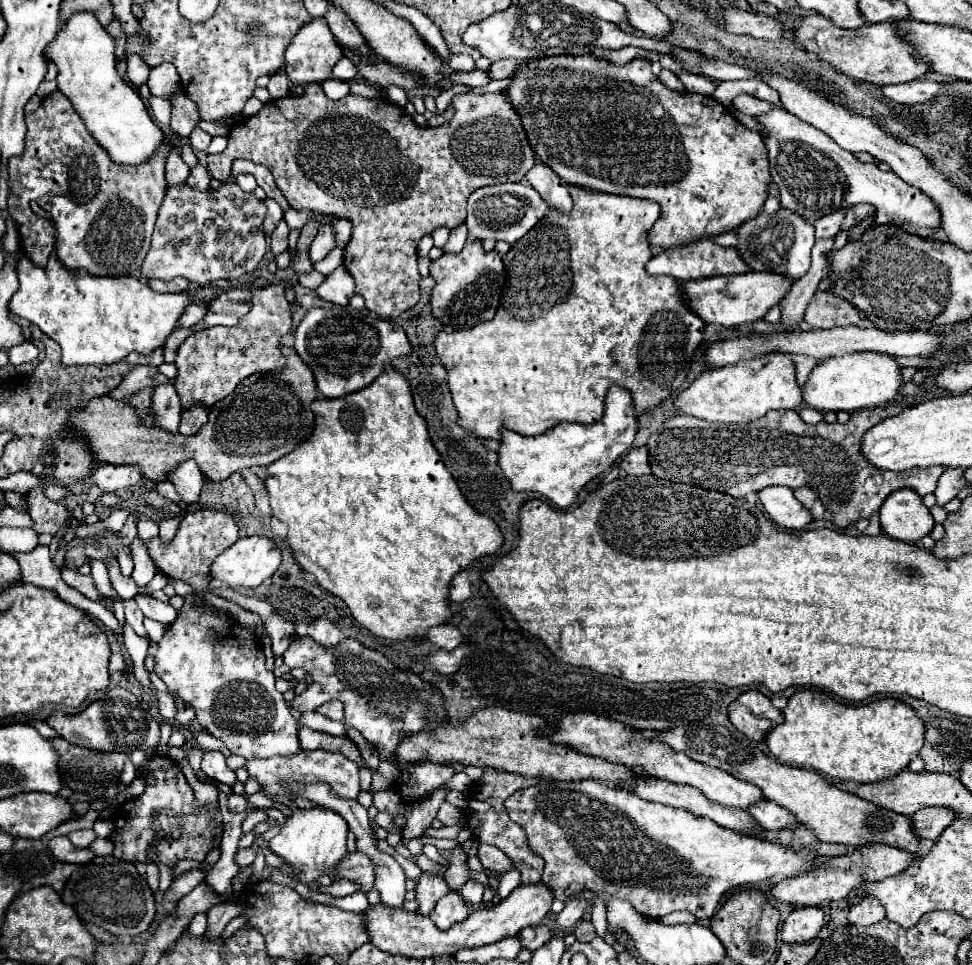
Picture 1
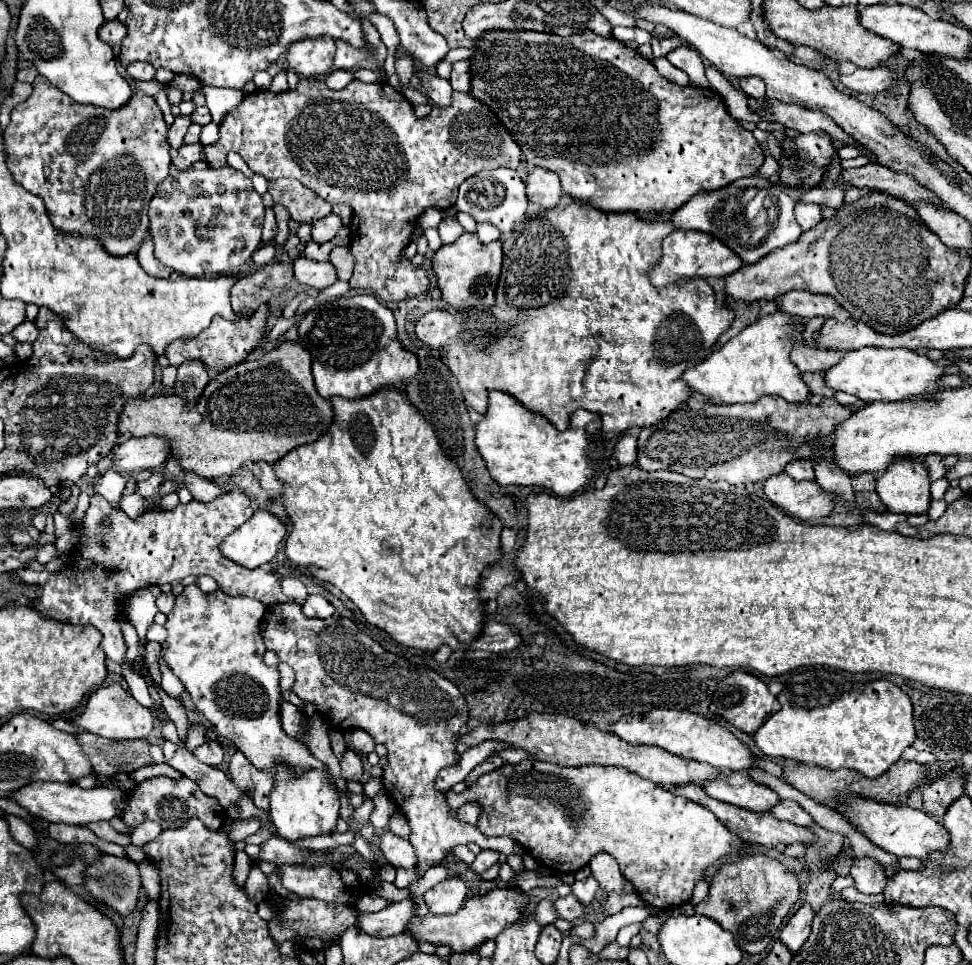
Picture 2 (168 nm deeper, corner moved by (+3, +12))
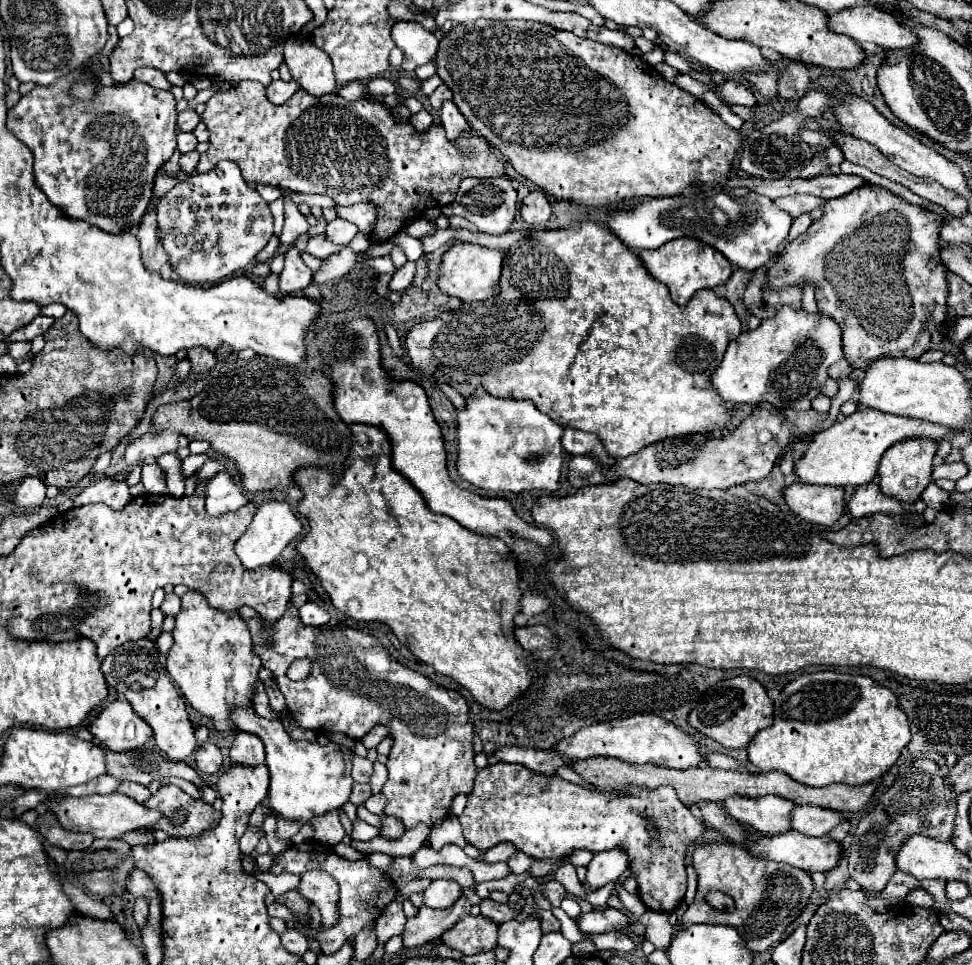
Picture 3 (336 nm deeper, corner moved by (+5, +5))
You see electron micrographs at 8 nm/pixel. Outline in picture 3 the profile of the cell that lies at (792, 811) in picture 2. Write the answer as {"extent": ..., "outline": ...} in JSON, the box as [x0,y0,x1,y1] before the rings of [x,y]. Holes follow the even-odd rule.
{"extent":[792,805,846,837],"outline":[[[796,805],[796,809],[792,811],[792,829],[810,837],[824,837],[844,819],[846,815],[840,811],[812,807],[812,805],[804,805],[804,807]]]}

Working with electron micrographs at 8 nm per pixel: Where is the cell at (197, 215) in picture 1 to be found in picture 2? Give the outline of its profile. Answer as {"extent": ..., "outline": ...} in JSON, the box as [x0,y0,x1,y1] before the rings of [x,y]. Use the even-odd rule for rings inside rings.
{"extent":[150,166,264,278],"outline":[[[230,166],[170,174],[162,184],[158,184],[154,200],[150,202],[150,236],[154,240],[154,254],[158,262],[184,276],[206,278],[238,272],[238,268],[262,246],[262,222],[264,204],[260,194],[252,188],[252,180],[248,176]]]}

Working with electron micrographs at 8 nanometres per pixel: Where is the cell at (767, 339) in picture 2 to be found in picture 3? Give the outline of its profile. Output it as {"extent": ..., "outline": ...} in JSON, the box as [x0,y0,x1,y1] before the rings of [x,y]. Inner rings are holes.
{"extent":[712,305,842,411],"outline":[[[784,305],[774,317],[760,323],[754,331],[742,331],[726,349],[724,361],[712,375],[712,383],[728,403],[770,403],[776,409],[808,411],[812,401],[820,395],[822,383],[828,379],[828,367],[842,359],[838,323],[824,313],[808,313],[806,309],[792,309]]]}

